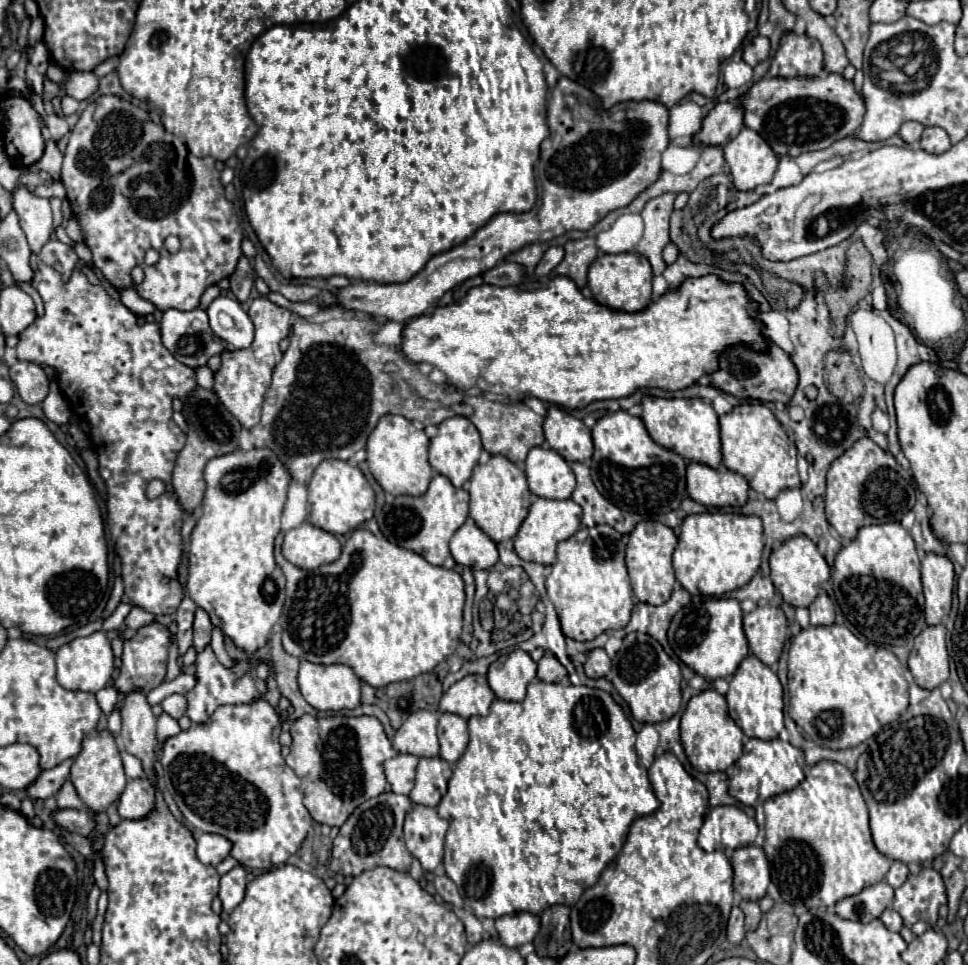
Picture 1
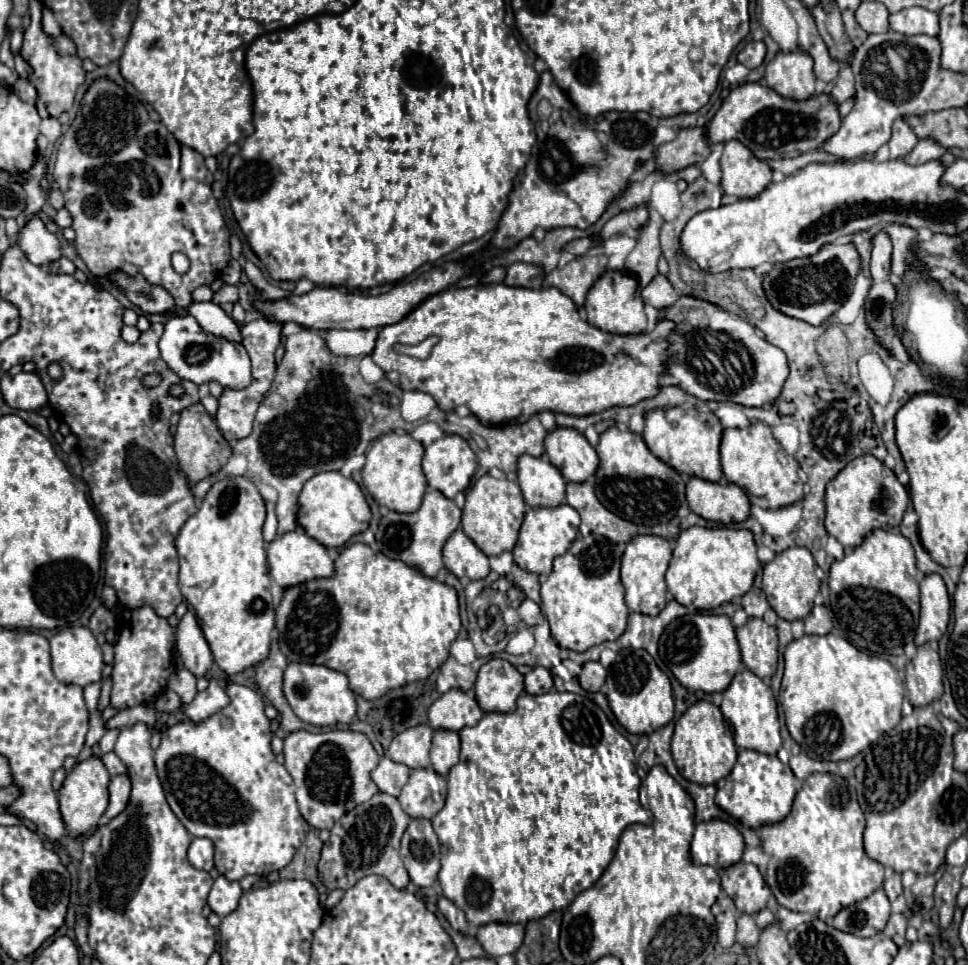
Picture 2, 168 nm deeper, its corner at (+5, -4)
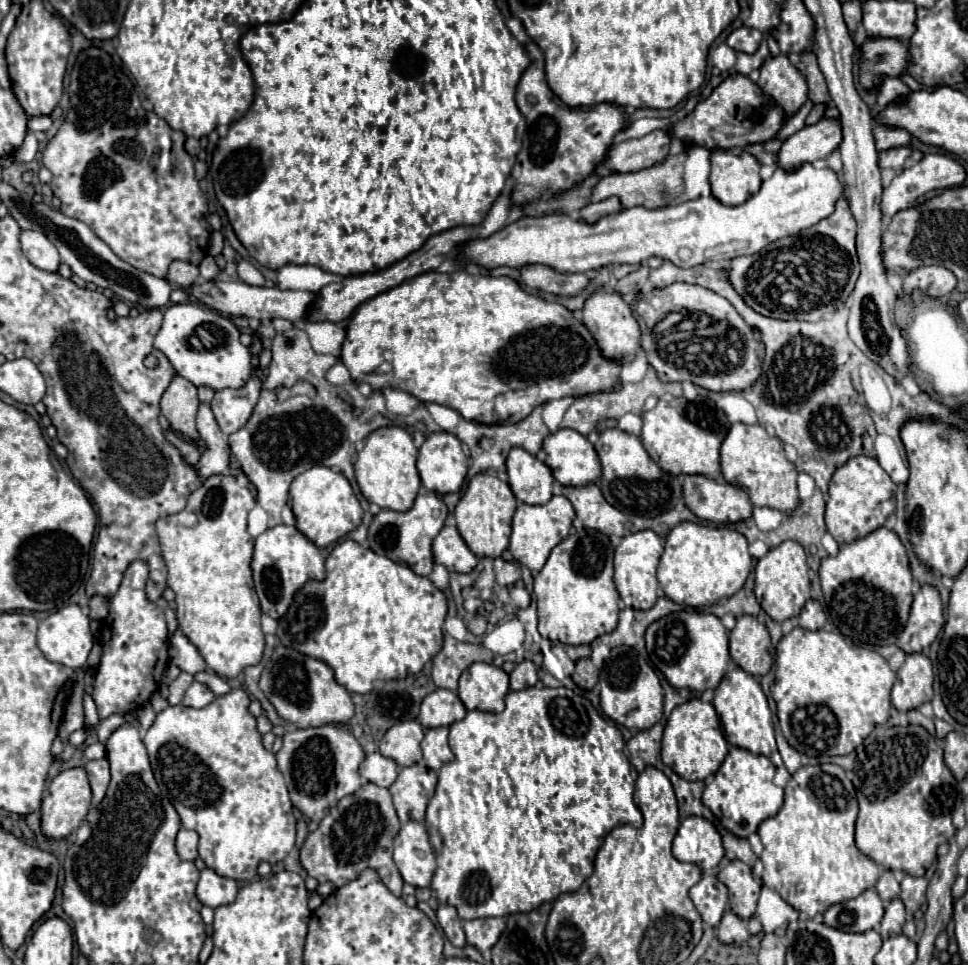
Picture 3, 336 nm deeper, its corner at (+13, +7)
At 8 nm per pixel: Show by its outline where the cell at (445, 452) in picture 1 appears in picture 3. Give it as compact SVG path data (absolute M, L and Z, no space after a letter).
M447 431L427 435L419 447L417 469L425 489L437 495L459 491L467 475L467 455L461 441Z

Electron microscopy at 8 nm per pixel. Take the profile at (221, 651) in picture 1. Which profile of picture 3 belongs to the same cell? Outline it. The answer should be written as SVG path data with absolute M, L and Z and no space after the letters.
M231 689L227 695L215 697L215 701L209 703L205 709L193 709L193 707L185 707L185 705L173 705L173 707L167 707L165 711L161 711L157 715L155 723L151 725L151 729L143 737L143 743L145 743L145 747L149 751L151 767L153 767L153 773L155 773L155 779L157 779L157 785L159 785L161 793L177 809L183 827L185 829L193 829L193 831L199 833L199 857L205 861L207 867L215 869L219 875L233 877L233 879L237 879L241 883L247 883L247 881L251 881L255 877L255 869L257 869L257 865L261 861L269 861L271 865L283 861L291 853L291 849L295 847L296 837L296 819L293 817L293 805L289 801L289 793L287 793L283 775L277 769L275 755L271 751L267 751L263 747L263 743L261 743L261 733L257 731L255 717L249 713L249 703L251 703L251 699L249 699L249 695L243 689Z

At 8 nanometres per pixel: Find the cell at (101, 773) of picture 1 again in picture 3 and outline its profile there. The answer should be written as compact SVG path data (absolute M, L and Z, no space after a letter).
M73 767L73 769L61 771L55 779L49 781L49 785L45 789L45 795L43 795L43 805L41 805L41 827L43 827L43 833L49 839L67 837L87 817L89 805L91 805L91 785L89 785L85 769L83 767Z

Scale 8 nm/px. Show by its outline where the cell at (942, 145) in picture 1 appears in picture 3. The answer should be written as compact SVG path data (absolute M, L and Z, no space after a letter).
M903 145L903 147L895 147L895 149L887 149L879 153L879 165L881 167L889 167L895 171L901 171L907 157L911 157L913 147L911 145Z

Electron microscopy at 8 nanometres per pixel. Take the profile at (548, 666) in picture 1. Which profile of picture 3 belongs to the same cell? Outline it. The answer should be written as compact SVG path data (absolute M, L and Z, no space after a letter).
M521 661L511 671L511 689L513 691L533 687L537 683L539 683L539 677L537 677L537 667L533 661Z

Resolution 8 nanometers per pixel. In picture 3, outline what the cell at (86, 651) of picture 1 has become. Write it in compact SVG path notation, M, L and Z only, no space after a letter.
M69 605L69 607L59 609L57 613L49 615L47 619L43 619L39 623L37 645L43 651L43 655L53 663L61 663L61 665L71 667L71 669L77 669L77 667L85 665L87 657L91 653L91 647L93 647L93 635L91 635L91 629L89 629L89 617L83 615L79 605Z

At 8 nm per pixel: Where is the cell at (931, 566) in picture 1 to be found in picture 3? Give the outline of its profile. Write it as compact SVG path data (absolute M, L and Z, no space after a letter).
M921 585L911 605L909 621L897 641L905 653L927 649L943 627L943 605L933 585Z

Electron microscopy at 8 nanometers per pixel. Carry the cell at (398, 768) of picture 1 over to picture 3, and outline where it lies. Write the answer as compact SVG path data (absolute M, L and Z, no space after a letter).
M375 751L365 757L365 761L359 767L359 773L365 781L371 781L379 787L389 787L397 779L399 765L391 757L385 757L379 751Z

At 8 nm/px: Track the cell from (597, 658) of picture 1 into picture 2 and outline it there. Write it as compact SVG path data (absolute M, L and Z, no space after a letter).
M587 662L583 664L583 672L579 676L581 688L587 692L599 692L599 688L605 684L607 670L599 662Z

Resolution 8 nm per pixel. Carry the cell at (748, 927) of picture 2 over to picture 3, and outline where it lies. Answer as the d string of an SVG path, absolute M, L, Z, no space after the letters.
M727 911L725 917L721 919L721 925L717 927L717 939L721 943L729 943L729 945L739 945L745 943L749 939L749 929L747 929L747 921L741 919L739 915L735 915L733 911Z

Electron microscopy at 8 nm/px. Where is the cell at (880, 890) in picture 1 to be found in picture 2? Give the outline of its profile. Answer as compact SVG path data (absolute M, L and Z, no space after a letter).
M879 888L869 898L843 908L831 920L831 926L841 932L869 938L869 936L875 936L877 932L883 932L889 920L889 914L891 914L889 898L885 896L883 888Z

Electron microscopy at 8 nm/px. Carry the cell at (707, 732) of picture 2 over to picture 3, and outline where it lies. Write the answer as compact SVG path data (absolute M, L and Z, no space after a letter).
M689 699L687 703L677 705L673 709L665 725L661 741L661 757L665 765L669 765L677 775L689 781L705 781L721 767L727 751L729 743L725 741L721 721L711 703L705 703L701 699Z

